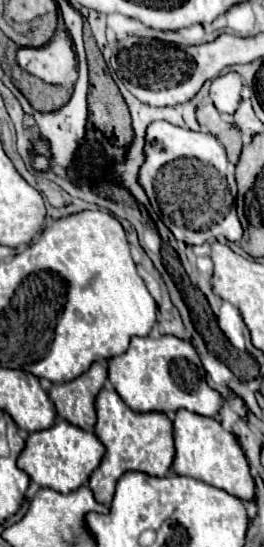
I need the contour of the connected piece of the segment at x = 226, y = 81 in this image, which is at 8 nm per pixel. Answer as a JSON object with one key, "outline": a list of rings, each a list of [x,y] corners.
{"outline":[[[228,72],[212,80],[210,98],[222,114],[234,114],[240,104],[240,90],[242,90],[242,76],[236,72]]]}

